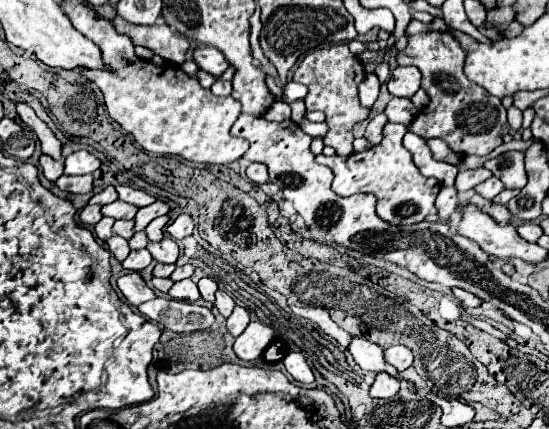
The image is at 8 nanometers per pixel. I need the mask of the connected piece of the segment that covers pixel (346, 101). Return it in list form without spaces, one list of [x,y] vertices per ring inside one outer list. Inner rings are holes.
[[[333,44],[329,49],[315,49],[309,53],[301,65],[297,67],[293,81],[307,85],[309,93],[305,97],[307,111],[323,111],[329,131],[325,135],[325,145],[331,145],[337,155],[351,155],[353,153],[353,125],[363,121],[369,115],[369,109],[361,107],[357,97],[357,87],[365,79],[363,63],[357,55],[349,51],[348,44]]]

